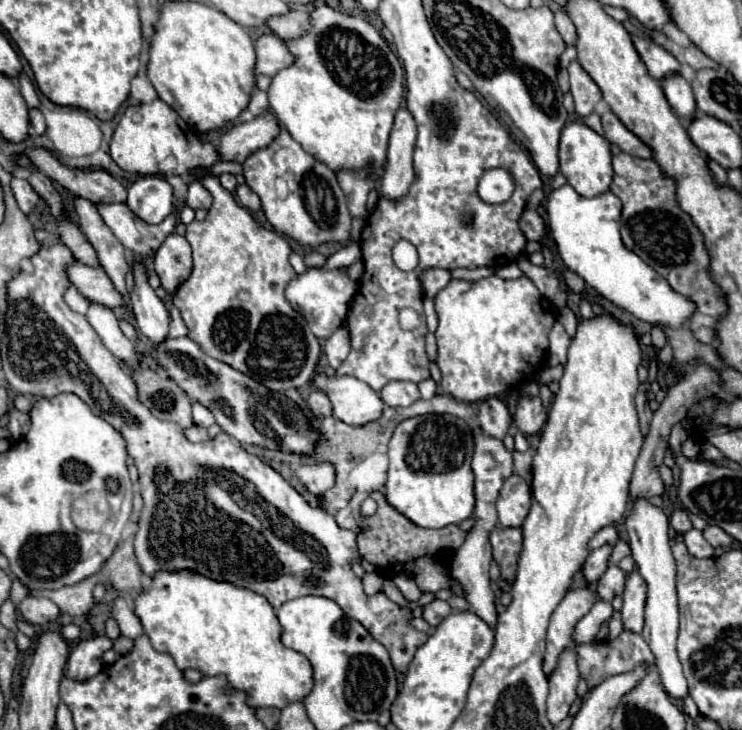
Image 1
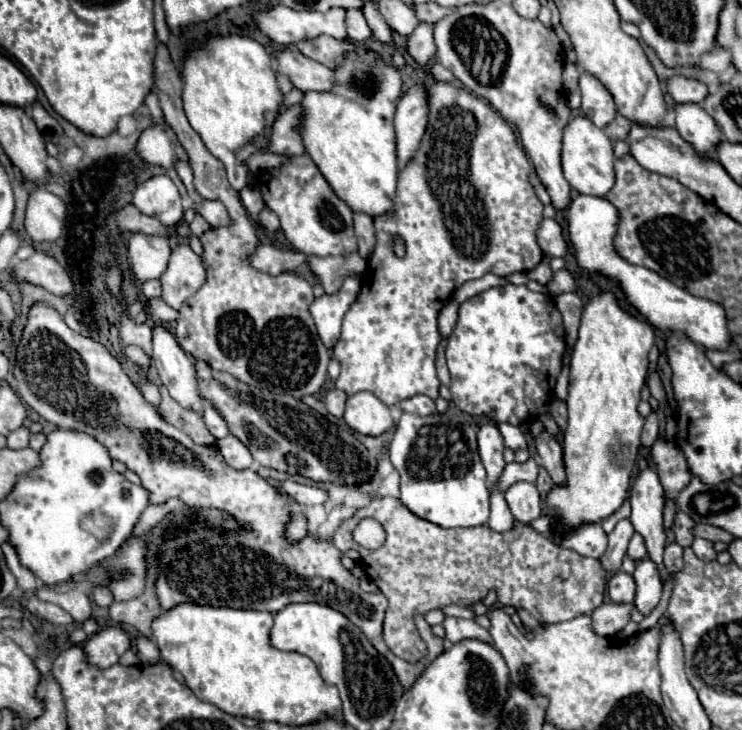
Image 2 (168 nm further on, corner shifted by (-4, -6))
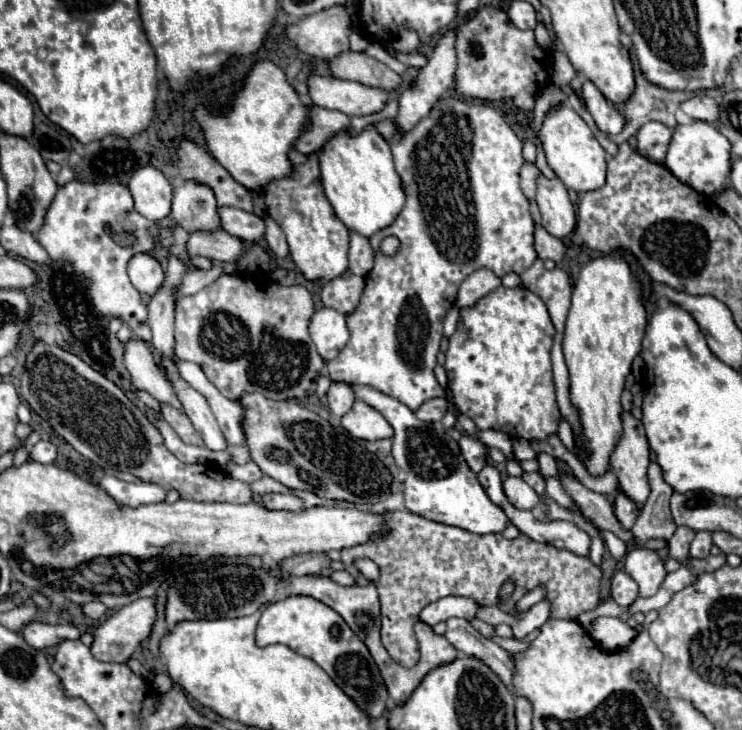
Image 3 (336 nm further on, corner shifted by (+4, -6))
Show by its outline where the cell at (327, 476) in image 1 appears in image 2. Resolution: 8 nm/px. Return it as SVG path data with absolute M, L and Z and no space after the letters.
M286 480L282 484L282 492L292 498L294 502L302 504L302 506L312 506L312 504L324 504L328 494L320 488L314 488L314 486L304 486L304 484L296 484L292 480Z

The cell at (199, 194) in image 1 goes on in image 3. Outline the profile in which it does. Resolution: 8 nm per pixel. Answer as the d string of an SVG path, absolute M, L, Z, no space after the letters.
M220 206L218 218L224 232L230 232L244 242L260 242L264 238L264 220L252 212L234 206Z

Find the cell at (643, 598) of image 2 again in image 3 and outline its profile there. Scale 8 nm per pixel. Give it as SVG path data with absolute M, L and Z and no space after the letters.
M632 548L624 558L624 570L638 584L642 598L654 596L666 578L664 562L650 548Z

